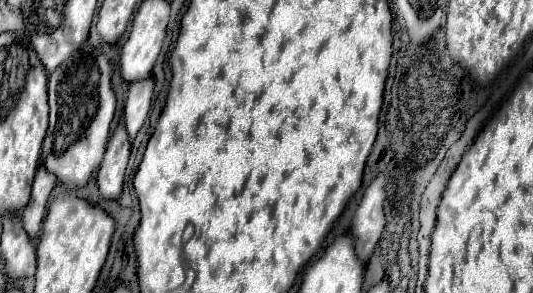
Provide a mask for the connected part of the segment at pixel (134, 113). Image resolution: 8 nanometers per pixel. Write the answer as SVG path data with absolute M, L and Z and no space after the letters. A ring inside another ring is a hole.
M152 79L130 83L130 95L128 95L126 107L124 107L124 123L126 123L126 131L130 135L130 141L134 141L136 133L144 125L144 119L148 117L152 93L154 93Z

